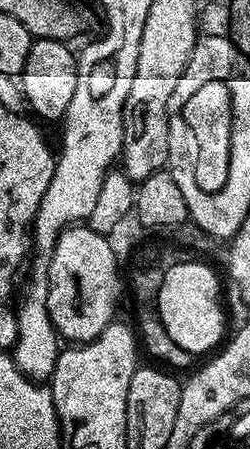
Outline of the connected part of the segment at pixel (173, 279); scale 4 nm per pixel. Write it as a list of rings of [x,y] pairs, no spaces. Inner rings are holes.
[[[185,258],[180,264],[175,264],[159,287],[159,313],[161,322],[165,322],[165,331],[177,346],[181,346],[181,350],[189,350],[195,358],[199,358],[202,352],[218,349],[224,343],[223,327],[227,324],[223,317],[223,300],[219,297],[219,276],[199,260],[202,259]]]

